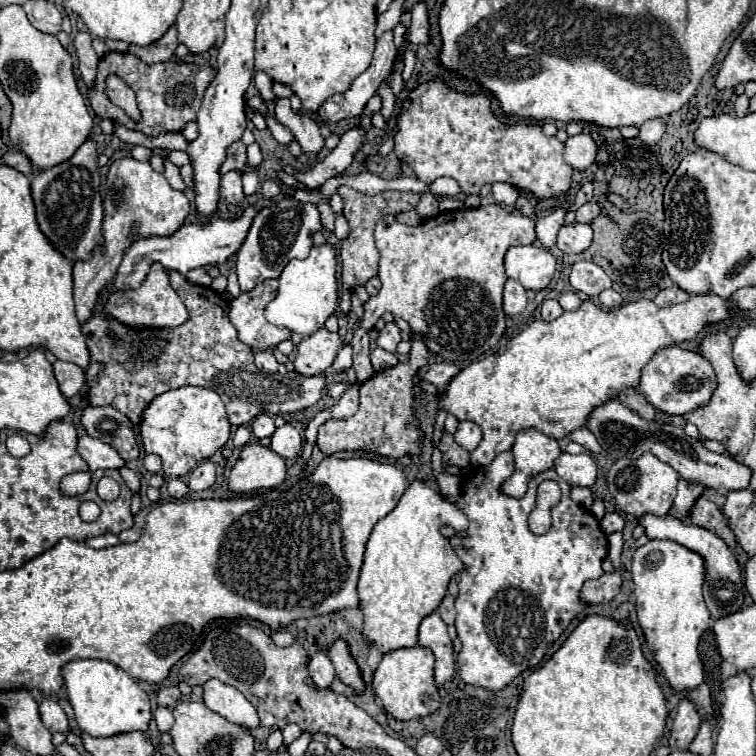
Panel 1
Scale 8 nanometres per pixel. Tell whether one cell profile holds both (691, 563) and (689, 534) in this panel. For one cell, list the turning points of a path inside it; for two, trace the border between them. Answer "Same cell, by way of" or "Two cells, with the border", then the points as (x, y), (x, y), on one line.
Two cells, with the border (649, 540), (672, 540), (696, 552), (703, 558), (705, 577), (702, 593), (712, 619)

